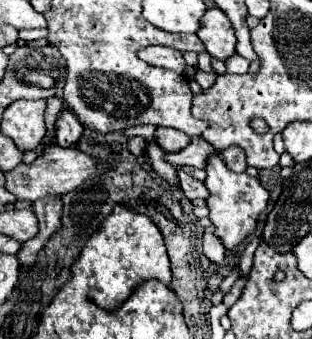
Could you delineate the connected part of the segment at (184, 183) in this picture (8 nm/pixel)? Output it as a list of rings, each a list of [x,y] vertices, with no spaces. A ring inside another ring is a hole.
[[[177,172],[177,176],[179,176],[179,186],[181,186],[181,190],[183,190],[183,194],[185,194],[185,198],[189,198],[189,200],[195,200],[195,198],[207,198],[209,196],[209,192],[207,192],[207,188],[205,188],[205,184],[203,182],[199,182],[199,180],[195,180],[195,178],[191,178],[191,176],[187,176],[185,172]]]

